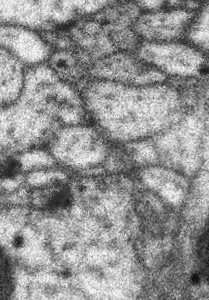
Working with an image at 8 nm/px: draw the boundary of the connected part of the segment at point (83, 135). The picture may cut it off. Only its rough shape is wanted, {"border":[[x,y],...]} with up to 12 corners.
{"border":[[94,126],[58,129],[45,150],[63,169],[97,172],[109,153]]}

